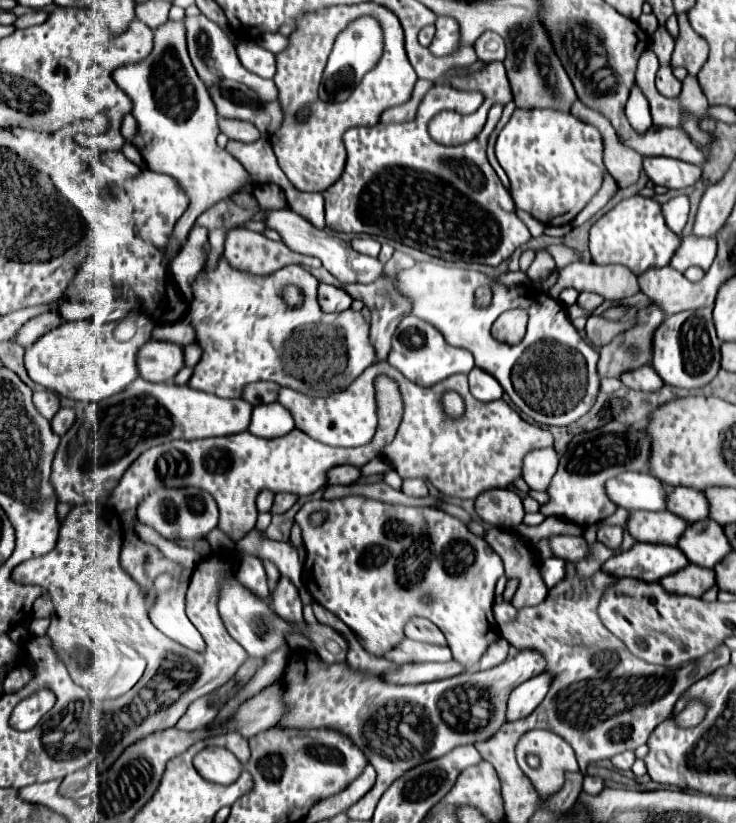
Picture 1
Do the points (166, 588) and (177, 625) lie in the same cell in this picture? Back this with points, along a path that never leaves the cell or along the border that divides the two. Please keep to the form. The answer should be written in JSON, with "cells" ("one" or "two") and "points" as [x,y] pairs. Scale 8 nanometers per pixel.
{"cells":"one","points":[[163,607]]}

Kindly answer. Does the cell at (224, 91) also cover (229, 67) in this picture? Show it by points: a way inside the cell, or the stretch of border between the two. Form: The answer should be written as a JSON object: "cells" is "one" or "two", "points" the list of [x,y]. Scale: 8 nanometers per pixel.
{"cells":"two","points":[[208,88],[218,84],[222,79],[229,79],[237,81],[237,83],[243,83],[243,85],[259,93],[259,96],[265,100],[278,98]]}

